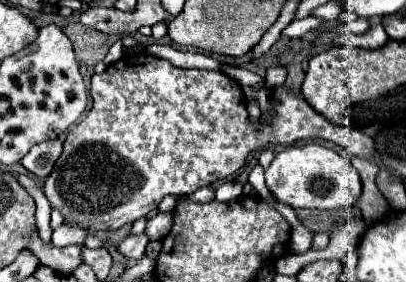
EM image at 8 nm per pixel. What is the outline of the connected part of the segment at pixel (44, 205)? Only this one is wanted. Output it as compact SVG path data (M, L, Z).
M20 175L18 181L24 185L24 189L36 201L36 227L40 231L40 239L42 241L50 241L50 237L52 237L52 227L50 227L50 201L46 199L46 195L38 189L38 185L30 177Z

